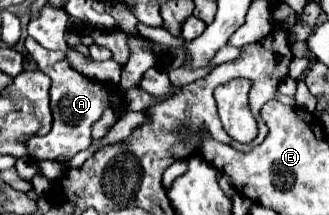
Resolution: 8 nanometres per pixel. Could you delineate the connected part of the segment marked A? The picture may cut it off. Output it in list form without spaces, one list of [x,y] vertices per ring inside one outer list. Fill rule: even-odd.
[[[33,37],[25,39],[25,47],[33,57],[33,61],[39,65],[39,69],[51,77],[51,111],[53,111],[53,129],[43,137],[31,137],[27,141],[29,153],[37,159],[53,159],[53,161],[61,155],[73,157],[91,145],[93,123],[101,119],[105,107],[111,107],[115,103],[111,85],[101,85],[87,79],[69,65],[63,51],[43,49]]]

